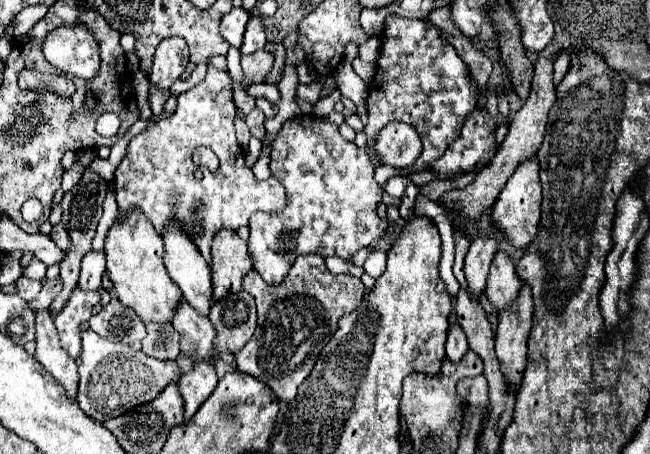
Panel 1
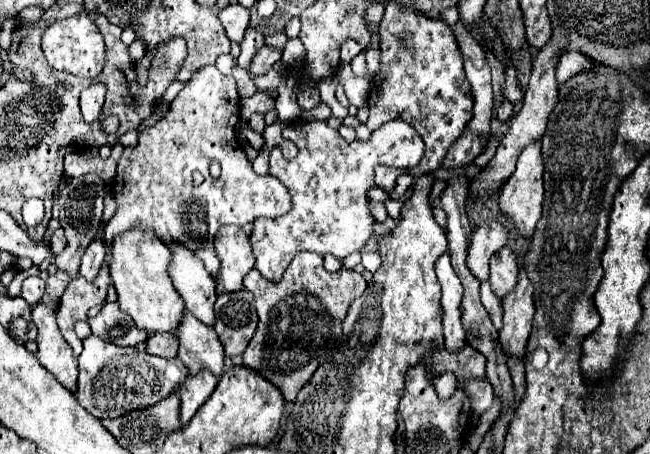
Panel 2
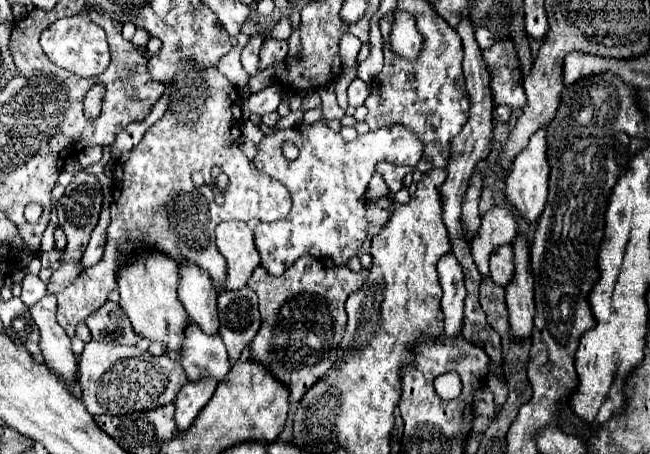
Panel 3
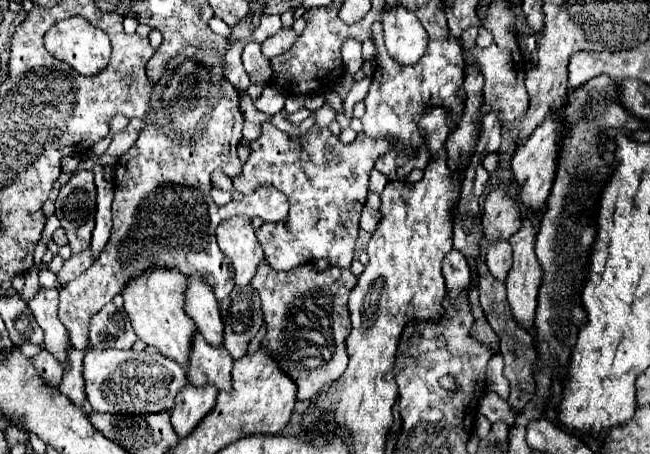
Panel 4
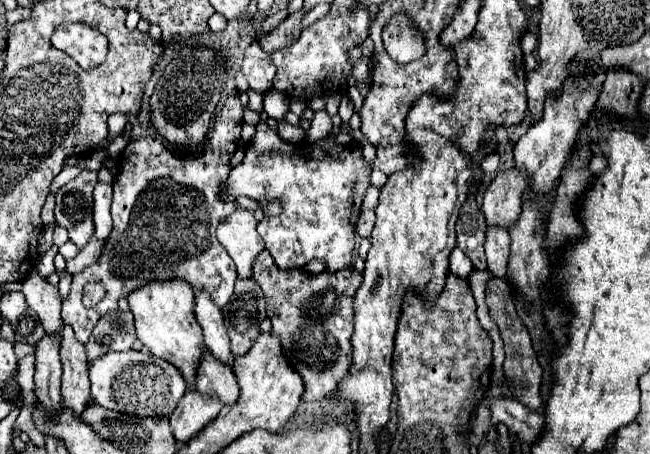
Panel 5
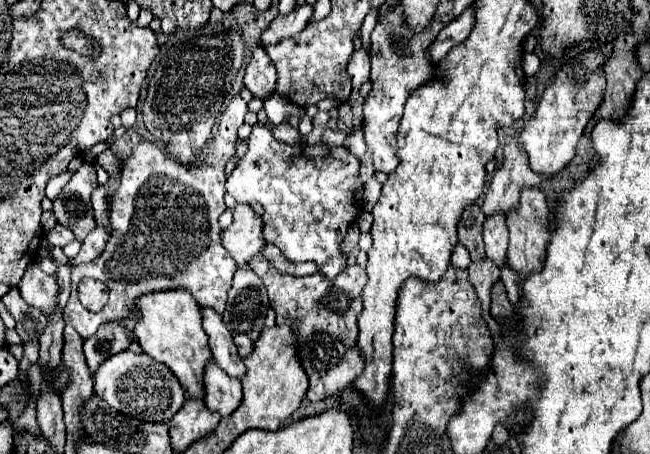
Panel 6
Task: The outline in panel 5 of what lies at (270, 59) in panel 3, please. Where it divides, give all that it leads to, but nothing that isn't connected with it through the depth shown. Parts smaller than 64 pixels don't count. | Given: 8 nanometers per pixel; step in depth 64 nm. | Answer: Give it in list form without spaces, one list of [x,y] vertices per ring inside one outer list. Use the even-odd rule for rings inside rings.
[[[306,10],[290,14],[278,28],[274,28],[272,32],[268,32],[260,38],[260,46],[266,52],[274,52],[276,48],[284,48],[284,44],[292,44],[292,40],[296,40],[302,32],[300,22],[302,22],[304,14],[306,14]]]

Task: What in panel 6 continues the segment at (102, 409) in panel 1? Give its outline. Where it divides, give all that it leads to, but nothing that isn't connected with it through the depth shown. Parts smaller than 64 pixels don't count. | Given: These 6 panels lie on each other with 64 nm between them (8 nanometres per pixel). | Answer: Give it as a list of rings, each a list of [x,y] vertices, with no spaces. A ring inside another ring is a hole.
[[[130,350],[110,356],[98,368],[94,376],[94,392],[118,412],[144,422],[168,422],[186,400],[180,382],[164,364],[152,360],[150,356],[144,356],[142,352],[134,354]]]

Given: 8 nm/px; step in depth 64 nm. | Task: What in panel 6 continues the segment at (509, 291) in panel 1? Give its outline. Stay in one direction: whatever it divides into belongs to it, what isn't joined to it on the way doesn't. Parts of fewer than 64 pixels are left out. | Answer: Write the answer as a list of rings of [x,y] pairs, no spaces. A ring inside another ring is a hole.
[[[496,212],[486,218],[484,244],[486,244],[486,256],[502,268],[506,260],[506,248],[508,248],[508,226],[506,226],[504,212]]]

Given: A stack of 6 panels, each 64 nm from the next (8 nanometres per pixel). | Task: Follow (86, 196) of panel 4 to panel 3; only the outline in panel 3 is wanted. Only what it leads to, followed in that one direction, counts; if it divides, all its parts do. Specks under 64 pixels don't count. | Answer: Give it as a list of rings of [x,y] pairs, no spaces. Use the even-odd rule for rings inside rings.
[[[78,172],[74,176],[74,180],[66,186],[64,196],[58,200],[56,204],[56,212],[58,212],[58,220],[60,226],[68,238],[66,244],[66,254],[60,258],[60,262],[76,262],[82,258],[84,248],[88,246],[90,234],[98,224],[98,214],[100,214],[100,204],[102,204],[102,196],[100,196],[100,184],[96,180],[96,176],[90,176],[86,172]]]

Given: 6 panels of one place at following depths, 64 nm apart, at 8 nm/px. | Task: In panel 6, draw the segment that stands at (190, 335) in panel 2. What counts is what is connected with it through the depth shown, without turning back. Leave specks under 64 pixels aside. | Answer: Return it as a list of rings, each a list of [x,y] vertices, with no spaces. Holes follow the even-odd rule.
[[[210,362],[206,368],[206,406],[210,412],[218,412],[220,418],[228,418],[242,402],[240,380],[230,378],[218,364]]]

